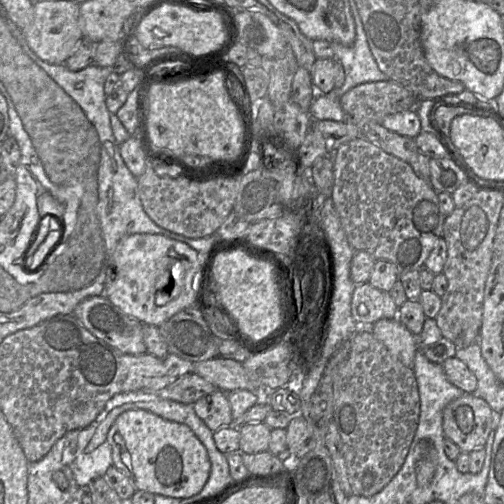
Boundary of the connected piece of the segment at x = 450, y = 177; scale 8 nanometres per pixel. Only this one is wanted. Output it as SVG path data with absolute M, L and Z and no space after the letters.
M449 158L430 159L430 179L437 193L452 194L459 186L469 182L467 173Z

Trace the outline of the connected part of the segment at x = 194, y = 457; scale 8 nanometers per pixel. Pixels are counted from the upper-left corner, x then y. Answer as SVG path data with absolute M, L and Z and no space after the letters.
M144 409L120 414L110 427L106 442L112 450L113 465L130 479L136 491L189 498L203 489L210 476L207 449L191 428Z

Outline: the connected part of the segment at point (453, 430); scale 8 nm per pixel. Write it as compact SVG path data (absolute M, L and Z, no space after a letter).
M464 393L443 411L443 431L463 452L483 448L492 429L492 408L475 393Z

